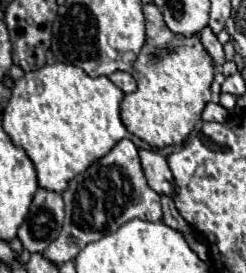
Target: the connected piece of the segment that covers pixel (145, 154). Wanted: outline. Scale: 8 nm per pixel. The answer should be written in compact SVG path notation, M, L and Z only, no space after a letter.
M139 149L139 159L143 165L143 173L147 177L147 183L151 189L155 189L157 193L165 193L165 195L175 195L175 181L173 175L169 171L169 165L165 161L165 157L153 149Z

